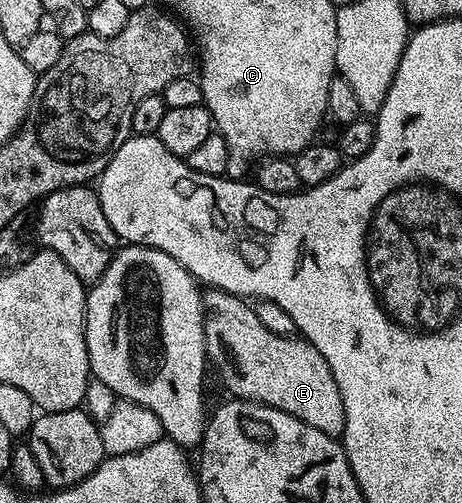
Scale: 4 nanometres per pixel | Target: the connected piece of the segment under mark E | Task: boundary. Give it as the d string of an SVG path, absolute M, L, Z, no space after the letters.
M209 288L204 291L203 301L205 304L205 356L208 365L212 369L213 366L217 369L222 384L233 393L230 395L234 399L279 408L287 412L287 416L295 416L295 420L303 420L303 424L311 424L311 428L319 428L319 432L335 439L340 439L344 435L345 413L339 384L335 384L335 376L331 376L331 368L327 368L327 360L323 360L323 356L311 343L300 336L289 337L271 332L259 320L252 305L236 294Z

